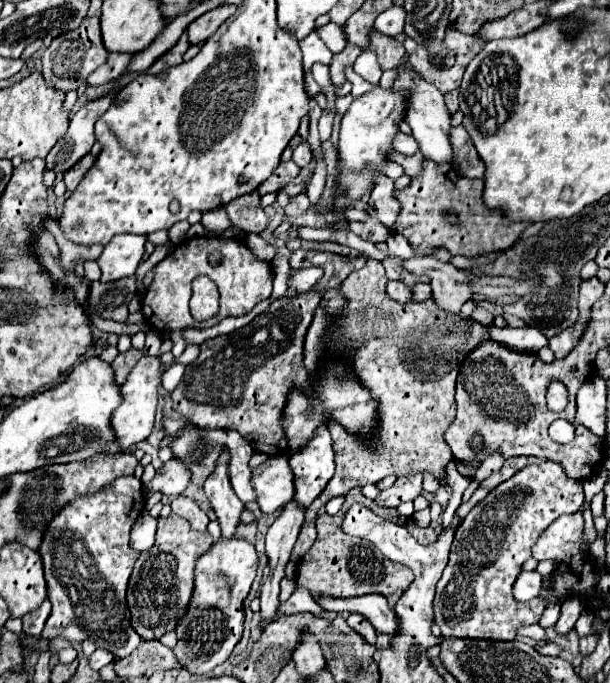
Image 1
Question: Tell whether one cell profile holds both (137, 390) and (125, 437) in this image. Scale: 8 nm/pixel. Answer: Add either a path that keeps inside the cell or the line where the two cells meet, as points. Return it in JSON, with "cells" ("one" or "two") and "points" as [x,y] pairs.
{"cells":"one","points":[[137,416]]}

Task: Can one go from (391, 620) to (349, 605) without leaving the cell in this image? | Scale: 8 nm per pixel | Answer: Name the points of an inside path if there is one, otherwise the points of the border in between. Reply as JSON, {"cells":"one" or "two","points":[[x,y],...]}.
{"cells":"one","points":[[372,614]]}

